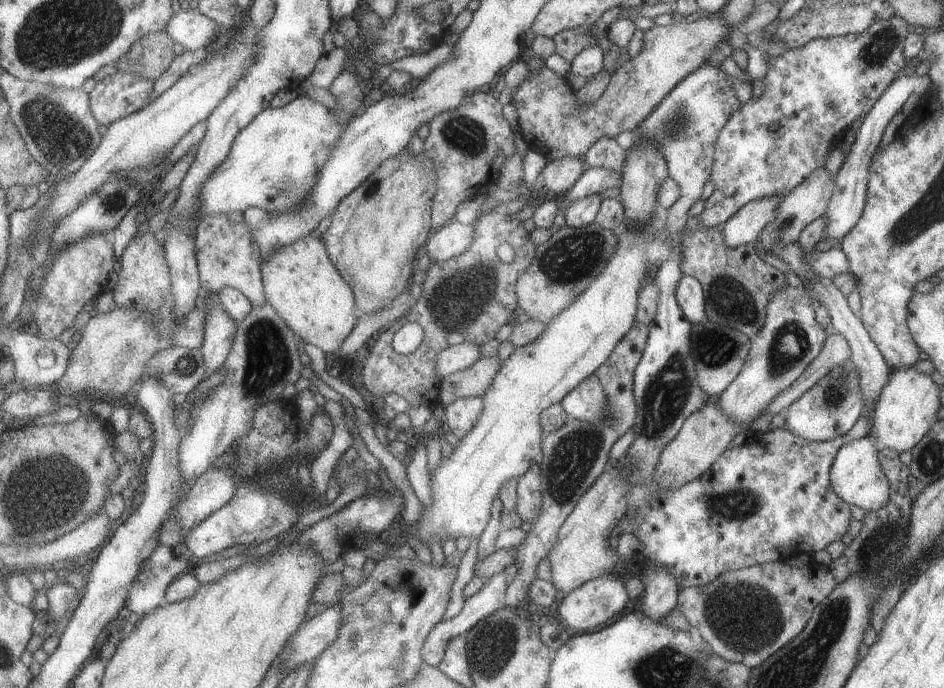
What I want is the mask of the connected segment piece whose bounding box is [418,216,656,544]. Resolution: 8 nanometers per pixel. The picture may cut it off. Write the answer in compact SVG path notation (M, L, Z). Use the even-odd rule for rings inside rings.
M655 216L646 224L638 227L623 225L618 232L618 246L614 254L608 259L609 263L603 268L590 288L558 318L555 318L546 332L533 343L517 347L514 354L505 360L505 365L498 373L494 384L485 394L486 410L476 425L476 428L460 442L450 458L442 460L433 475L433 489L435 501L431 509L427 508L419 533L423 542L430 542L432 538L441 541L453 537L455 540L465 536L470 541L480 540L486 527L492 520L492 506L494 500L500 498L505 482L511 478L525 475L535 464L541 466L544 462L544 441L546 432L543 425L545 410L558 403L575 391L590 375L594 375L597 368L604 364L613 354L614 348L621 342L637 322L637 302L641 288L650 278L645 266L648 241L654 239Z

